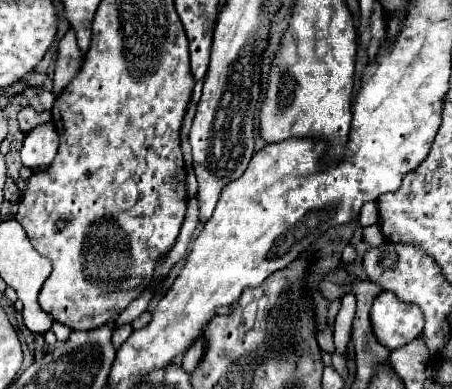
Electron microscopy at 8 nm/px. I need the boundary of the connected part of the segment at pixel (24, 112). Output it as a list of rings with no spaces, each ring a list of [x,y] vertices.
[[[26,106],[18,112],[18,124],[20,124],[20,130],[26,134],[30,128],[36,128],[38,124],[46,122],[48,118],[40,118],[38,112],[32,108],[32,106]]]

